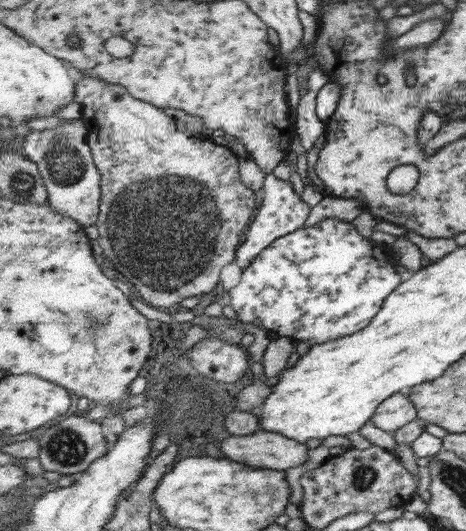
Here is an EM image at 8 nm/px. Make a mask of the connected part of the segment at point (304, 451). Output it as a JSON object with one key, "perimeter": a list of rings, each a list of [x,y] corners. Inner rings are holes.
{"perimeter":[[[259,430],[245,437],[231,437],[219,444],[230,460],[251,468],[287,470],[310,461],[310,444],[299,443],[279,432]]]}

